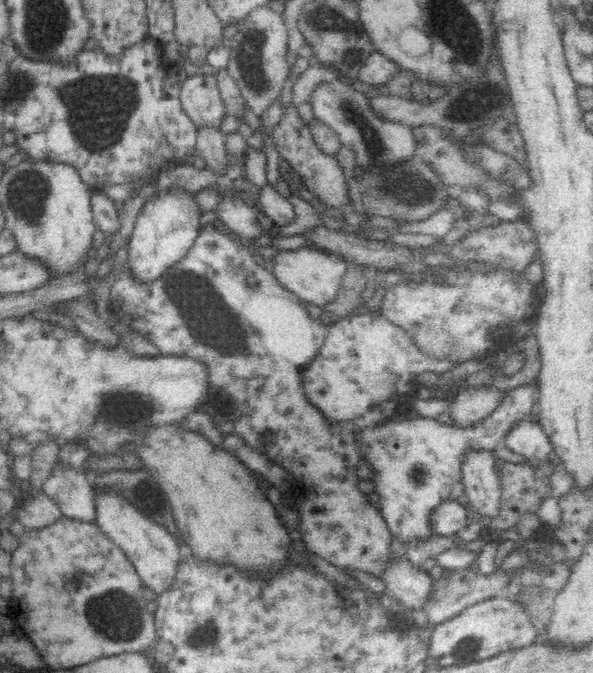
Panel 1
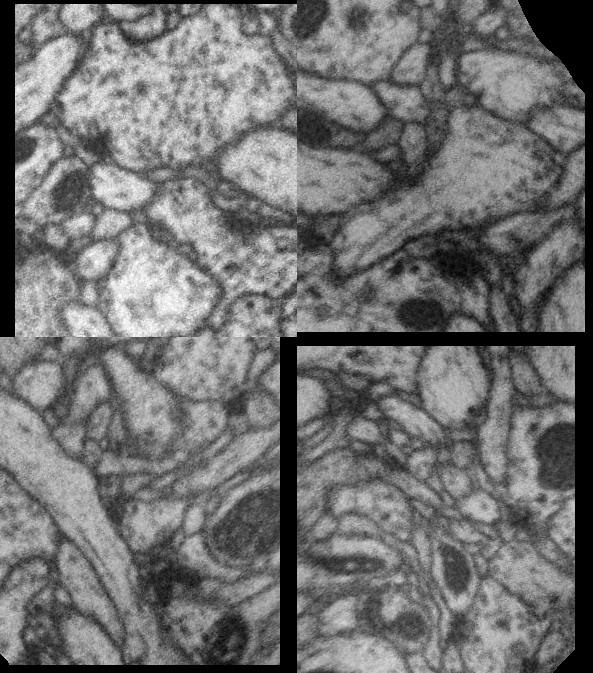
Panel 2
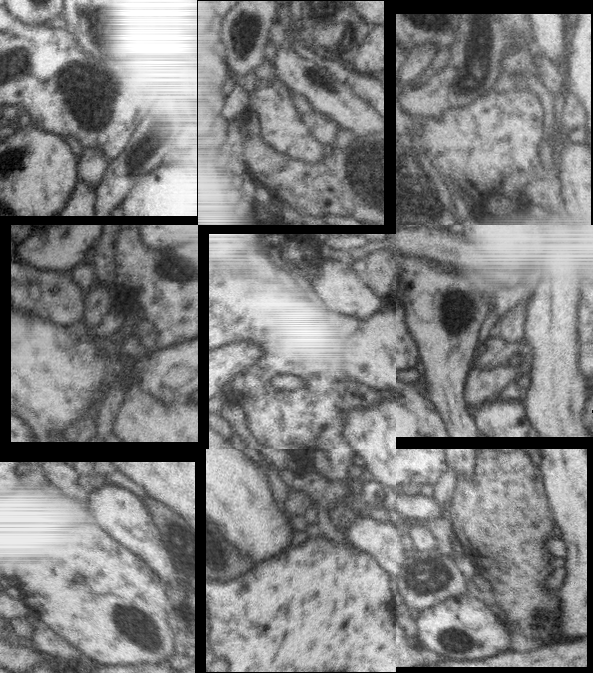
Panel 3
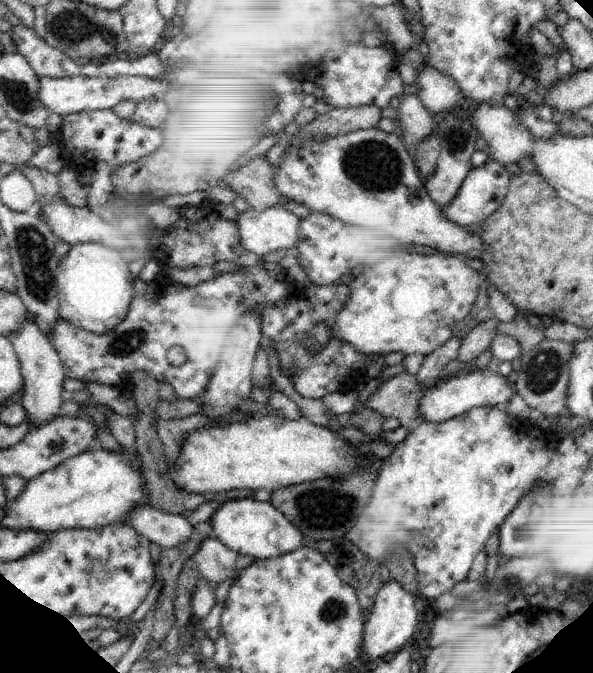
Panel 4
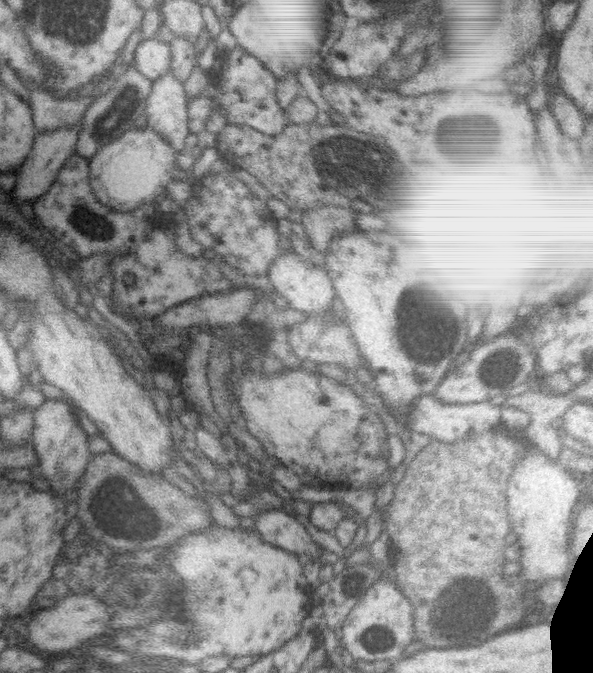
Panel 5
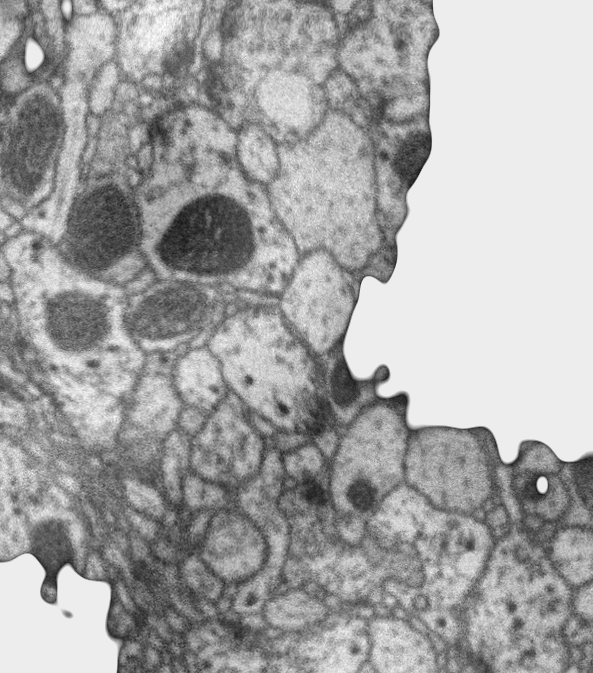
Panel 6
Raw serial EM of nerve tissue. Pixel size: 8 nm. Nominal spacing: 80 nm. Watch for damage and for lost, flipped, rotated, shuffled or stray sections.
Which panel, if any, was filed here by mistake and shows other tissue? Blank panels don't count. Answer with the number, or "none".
6

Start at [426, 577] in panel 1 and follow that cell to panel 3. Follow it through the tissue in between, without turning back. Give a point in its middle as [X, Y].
[394, 550]

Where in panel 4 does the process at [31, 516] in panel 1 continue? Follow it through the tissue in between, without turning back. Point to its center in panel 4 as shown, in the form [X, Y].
[216, 562]

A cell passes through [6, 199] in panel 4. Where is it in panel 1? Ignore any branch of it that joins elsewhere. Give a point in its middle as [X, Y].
[201, 98]

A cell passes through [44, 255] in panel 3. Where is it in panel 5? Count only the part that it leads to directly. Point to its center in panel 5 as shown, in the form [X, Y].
[50, 151]

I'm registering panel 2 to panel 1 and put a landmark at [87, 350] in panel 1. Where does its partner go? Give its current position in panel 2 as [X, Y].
[460, 212]

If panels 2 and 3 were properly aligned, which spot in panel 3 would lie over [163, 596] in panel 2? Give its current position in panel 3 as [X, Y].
[506, 179]

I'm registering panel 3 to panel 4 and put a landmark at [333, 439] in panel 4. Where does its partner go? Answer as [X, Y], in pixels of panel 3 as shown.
[252, 487]

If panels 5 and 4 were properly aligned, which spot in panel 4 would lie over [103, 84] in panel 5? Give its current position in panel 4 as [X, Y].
[1, 249]

